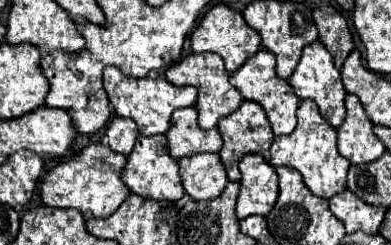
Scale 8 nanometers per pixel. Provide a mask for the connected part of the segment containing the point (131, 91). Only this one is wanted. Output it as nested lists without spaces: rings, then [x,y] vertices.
[[[105,67],[103,69],[103,87],[105,93],[119,117],[129,117],[137,123],[137,129],[143,137],[161,135],[169,129],[171,113],[179,107],[193,107],[197,101],[197,89],[195,87],[177,87],[171,85],[167,79],[135,79],[127,77],[117,67]]]

